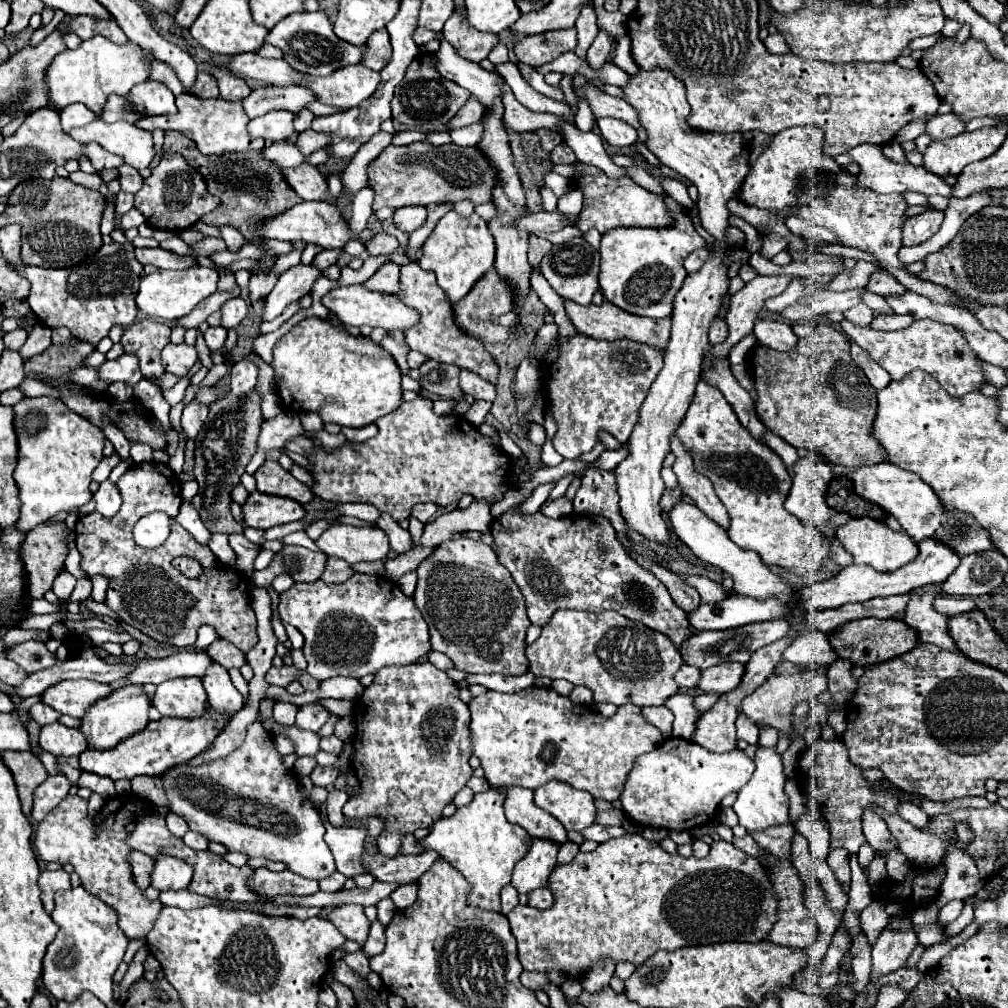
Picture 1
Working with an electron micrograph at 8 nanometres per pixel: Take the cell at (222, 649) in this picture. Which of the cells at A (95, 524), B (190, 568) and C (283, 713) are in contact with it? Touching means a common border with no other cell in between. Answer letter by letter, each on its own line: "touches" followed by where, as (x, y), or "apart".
A: touches (233, 645)
B: apart
C: apart

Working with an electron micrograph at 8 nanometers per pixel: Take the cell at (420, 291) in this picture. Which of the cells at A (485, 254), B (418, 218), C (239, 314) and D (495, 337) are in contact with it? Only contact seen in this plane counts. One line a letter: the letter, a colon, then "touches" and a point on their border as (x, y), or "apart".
A: touches (437, 282)
B: apart
C: apart
D: touches (462, 329)

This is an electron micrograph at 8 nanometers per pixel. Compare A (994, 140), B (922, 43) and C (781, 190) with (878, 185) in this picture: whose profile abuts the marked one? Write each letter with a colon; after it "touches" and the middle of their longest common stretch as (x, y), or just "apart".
A: touches (932, 172)
B: apart
C: touches (876, 191)

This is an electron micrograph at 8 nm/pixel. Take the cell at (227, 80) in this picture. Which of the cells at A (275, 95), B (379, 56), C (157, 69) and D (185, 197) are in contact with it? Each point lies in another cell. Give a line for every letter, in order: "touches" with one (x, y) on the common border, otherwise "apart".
A: touches (248, 95)
B: apart
C: apart
D: apart

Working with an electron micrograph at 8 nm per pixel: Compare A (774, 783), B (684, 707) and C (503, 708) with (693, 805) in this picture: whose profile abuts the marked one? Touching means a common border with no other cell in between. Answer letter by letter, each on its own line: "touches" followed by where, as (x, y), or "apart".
A: touches (750, 777)
B: touches (682, 737)
C: touches (635, 760)

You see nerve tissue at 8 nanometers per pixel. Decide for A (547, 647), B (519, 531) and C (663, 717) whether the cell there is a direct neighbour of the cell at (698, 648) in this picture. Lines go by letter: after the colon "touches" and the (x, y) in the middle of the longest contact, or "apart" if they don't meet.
A: touches (680, 655)
B: touches (686, 640)
C: apart

